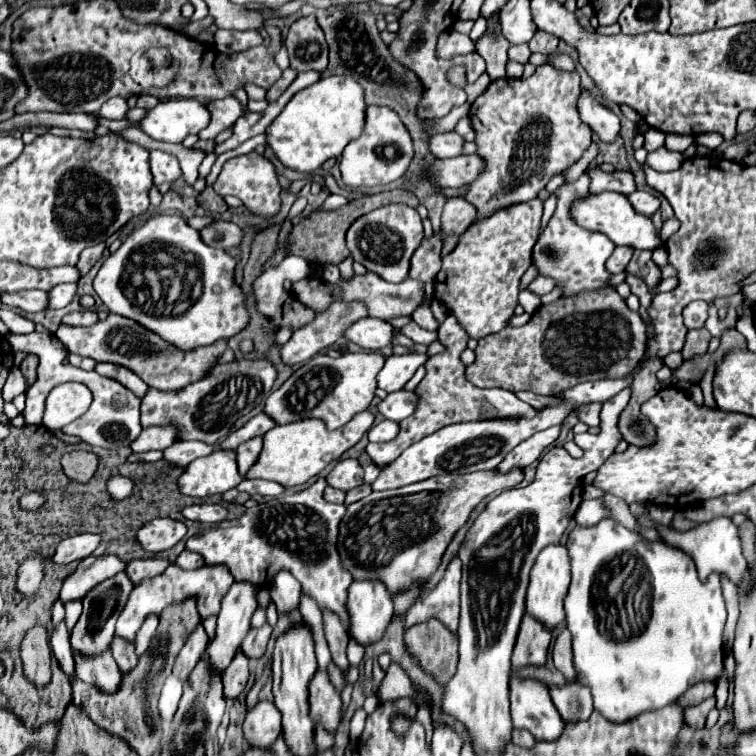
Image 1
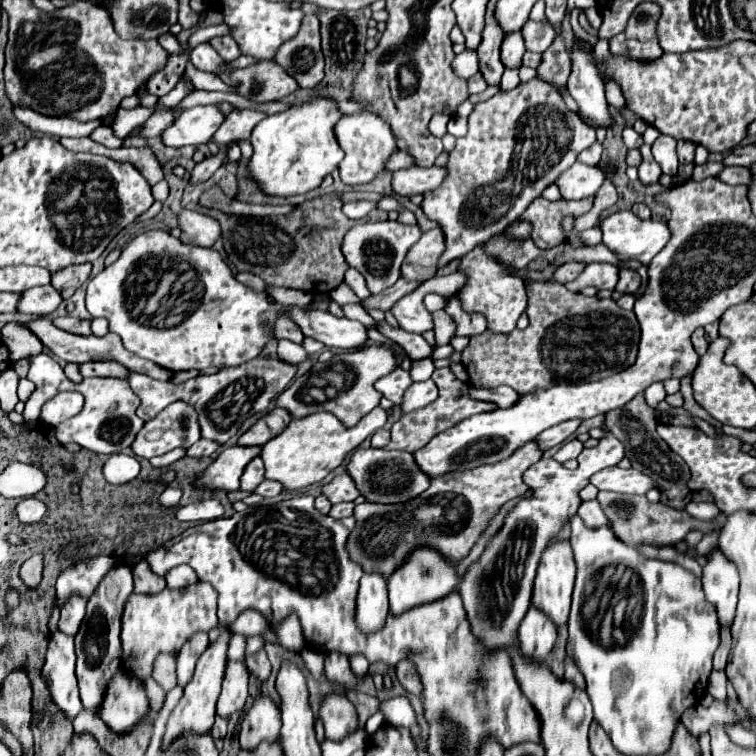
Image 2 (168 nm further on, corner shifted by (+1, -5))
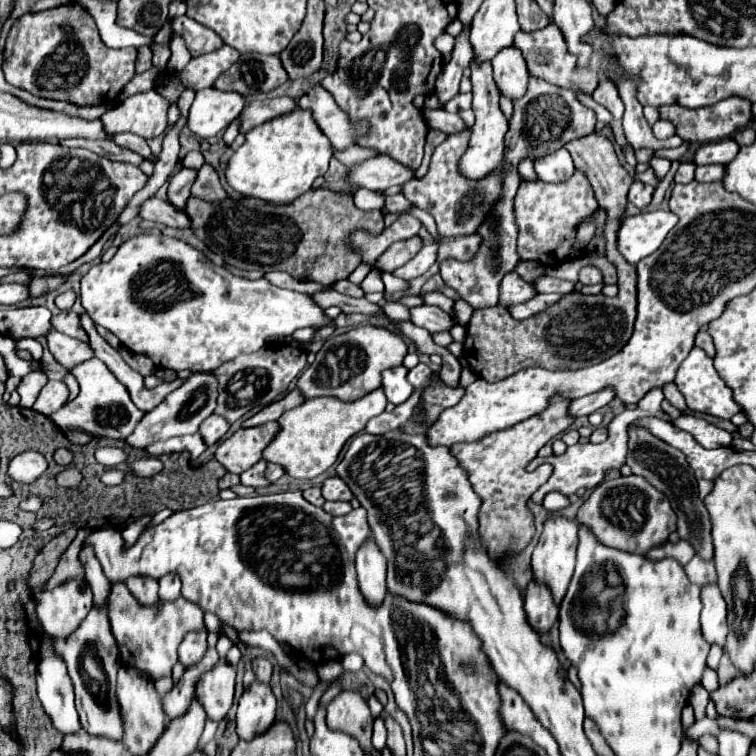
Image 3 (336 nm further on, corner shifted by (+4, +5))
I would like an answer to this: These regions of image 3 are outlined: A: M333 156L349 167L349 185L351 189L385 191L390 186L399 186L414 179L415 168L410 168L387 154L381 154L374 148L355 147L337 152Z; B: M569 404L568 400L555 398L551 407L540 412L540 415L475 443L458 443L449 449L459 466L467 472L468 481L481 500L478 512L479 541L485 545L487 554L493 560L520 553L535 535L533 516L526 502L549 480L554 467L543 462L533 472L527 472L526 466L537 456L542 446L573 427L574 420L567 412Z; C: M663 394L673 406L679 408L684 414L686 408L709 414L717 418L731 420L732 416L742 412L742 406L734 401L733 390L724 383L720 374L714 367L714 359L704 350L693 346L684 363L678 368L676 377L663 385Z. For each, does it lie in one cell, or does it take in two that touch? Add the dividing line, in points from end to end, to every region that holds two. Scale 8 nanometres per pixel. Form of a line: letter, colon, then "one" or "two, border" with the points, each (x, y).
A: two, border (381, 155), (366, 158), (349, 167)
B: one
C: two, border (673, 381), (685, 399), (687, 407)

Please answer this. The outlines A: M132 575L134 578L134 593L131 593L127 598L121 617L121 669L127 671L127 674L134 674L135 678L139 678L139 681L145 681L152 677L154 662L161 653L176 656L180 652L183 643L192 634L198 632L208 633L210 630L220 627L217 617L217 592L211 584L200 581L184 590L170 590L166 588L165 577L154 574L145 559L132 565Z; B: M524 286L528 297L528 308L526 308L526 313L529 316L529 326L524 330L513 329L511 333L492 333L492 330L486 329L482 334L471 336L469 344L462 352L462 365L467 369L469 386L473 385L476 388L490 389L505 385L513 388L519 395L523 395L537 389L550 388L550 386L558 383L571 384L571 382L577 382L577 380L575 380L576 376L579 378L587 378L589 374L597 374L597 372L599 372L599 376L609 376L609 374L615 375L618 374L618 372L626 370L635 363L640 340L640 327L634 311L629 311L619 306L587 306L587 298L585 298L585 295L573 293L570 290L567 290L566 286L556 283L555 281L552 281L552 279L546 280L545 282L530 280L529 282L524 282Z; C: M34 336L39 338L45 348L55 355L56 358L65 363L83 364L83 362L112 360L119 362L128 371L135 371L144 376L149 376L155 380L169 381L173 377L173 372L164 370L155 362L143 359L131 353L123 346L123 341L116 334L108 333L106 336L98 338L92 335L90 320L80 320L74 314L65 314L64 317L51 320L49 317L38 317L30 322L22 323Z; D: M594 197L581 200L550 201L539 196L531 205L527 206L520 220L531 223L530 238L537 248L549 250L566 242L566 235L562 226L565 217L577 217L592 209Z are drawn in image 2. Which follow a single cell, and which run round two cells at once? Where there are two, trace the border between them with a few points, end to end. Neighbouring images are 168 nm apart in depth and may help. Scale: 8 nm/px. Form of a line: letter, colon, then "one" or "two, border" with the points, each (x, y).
A: two, border (165, 588), (154, 594), (134, 593)
B: one
C: two, border (52, 320), (55, 325), (65, 331), (76, 335), (91, 335)
D: one

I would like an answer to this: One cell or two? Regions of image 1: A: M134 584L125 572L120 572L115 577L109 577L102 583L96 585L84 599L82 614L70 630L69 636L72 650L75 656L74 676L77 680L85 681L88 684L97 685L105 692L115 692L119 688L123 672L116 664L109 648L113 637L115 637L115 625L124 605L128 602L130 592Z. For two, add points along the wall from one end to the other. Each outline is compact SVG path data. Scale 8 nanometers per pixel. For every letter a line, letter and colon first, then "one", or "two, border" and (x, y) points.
A: two, border (108, 650), (94, 655), (82, 654), (78, 651), (74, 652)

